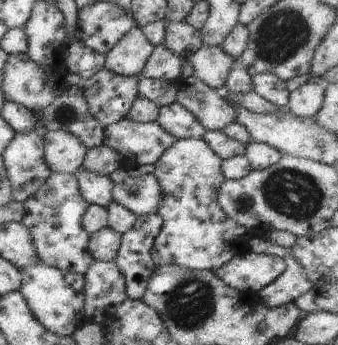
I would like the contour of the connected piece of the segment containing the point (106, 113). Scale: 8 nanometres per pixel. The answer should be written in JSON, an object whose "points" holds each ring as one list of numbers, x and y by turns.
{"points":[[103,68,85,79,82,92,89,113,104,127,121,121,139,97,140,78,117,75]]}

